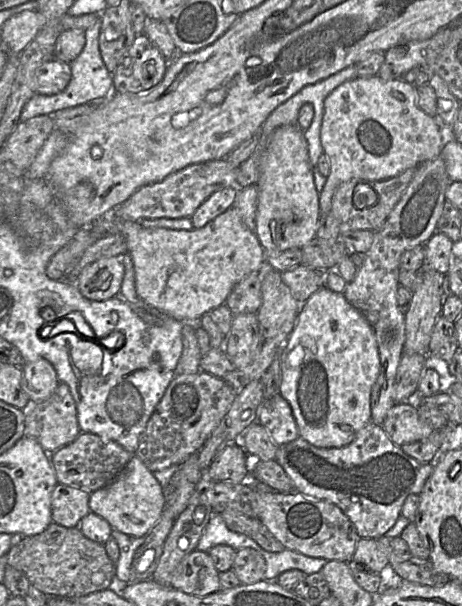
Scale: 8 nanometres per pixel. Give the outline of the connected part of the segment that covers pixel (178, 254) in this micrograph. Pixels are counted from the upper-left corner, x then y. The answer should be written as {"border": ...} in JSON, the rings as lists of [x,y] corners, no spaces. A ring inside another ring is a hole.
{"border":[[[233,207],[205,226],[190,231],[146,228],[140,222],[122,219],[113,212],[105,213],[89,227],[96,236],[120,235],[124,238],[134,266],[138,296],[150,306],[182,322],[198,322],[203,315],[225,304],[234,286],[243,278],[268,267],[266,252],[256,233],[246,227]]]}

